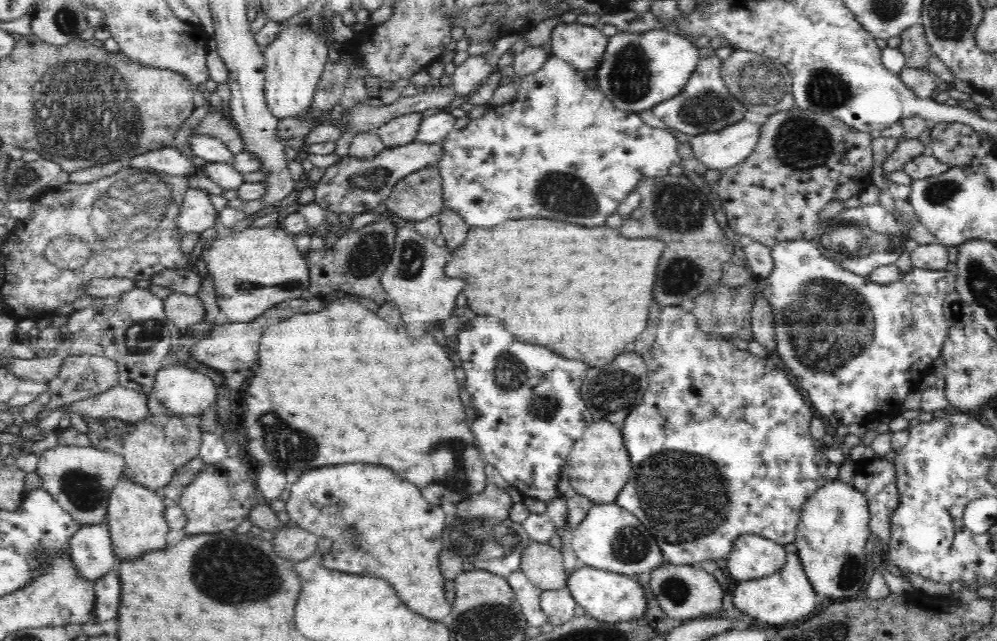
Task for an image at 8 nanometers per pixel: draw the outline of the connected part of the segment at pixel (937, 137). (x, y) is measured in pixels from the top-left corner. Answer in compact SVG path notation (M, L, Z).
M937 122L930 125L930 141L927 144L932 148L933 155L940 162L947 162L951 168L966 166L976 156L976 151L981 145L980 135L970 125L955 122Z

